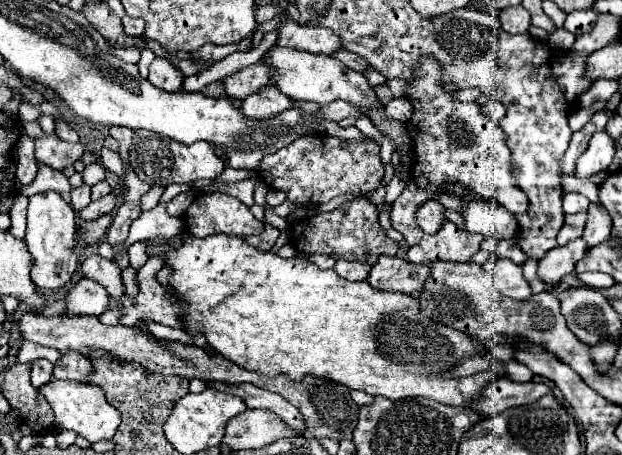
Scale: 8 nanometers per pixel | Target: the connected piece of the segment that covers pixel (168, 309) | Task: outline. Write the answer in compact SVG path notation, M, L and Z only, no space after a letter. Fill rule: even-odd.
M150 256L148 262L138 272L138 284L140 292L136 296L122 294L118 298L108 298L108 310L120 308L120 320L122 326L136 326L140 320L152 320L164 326L182 328L180 308L182 304L176 300L170 300L164 292L164 288L156 282L156 272L162 270L164 262L158 256Z

